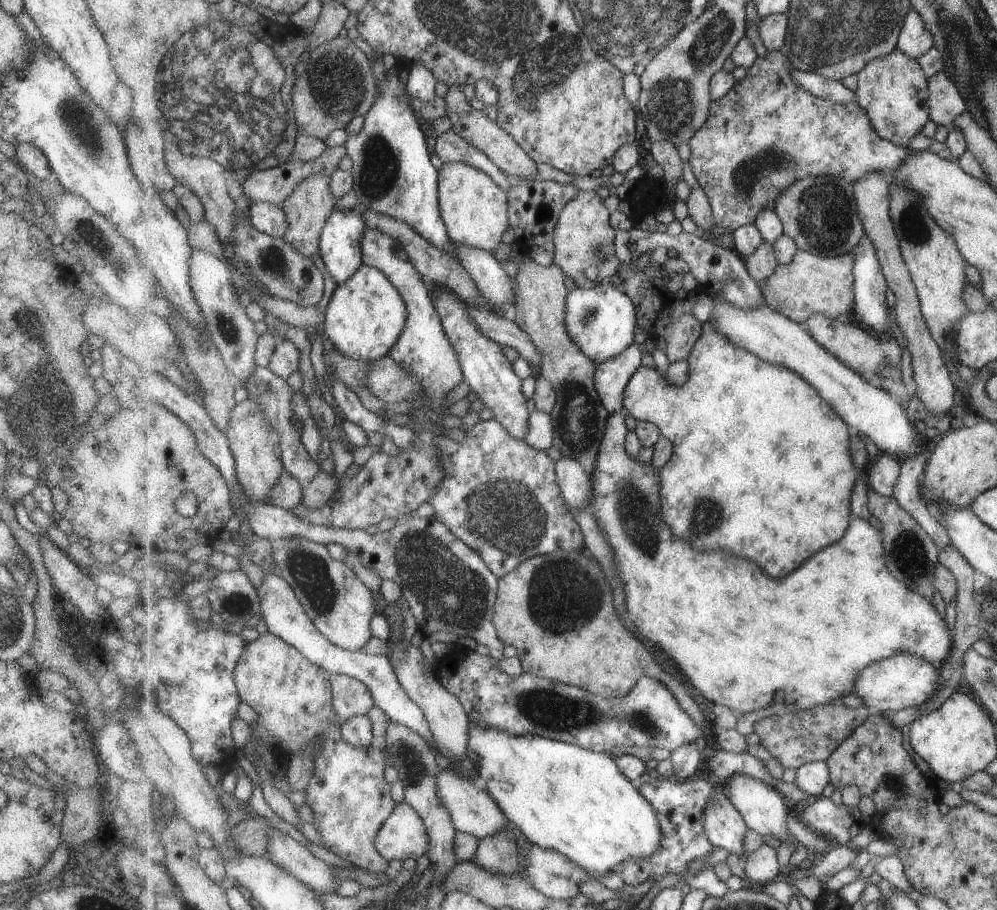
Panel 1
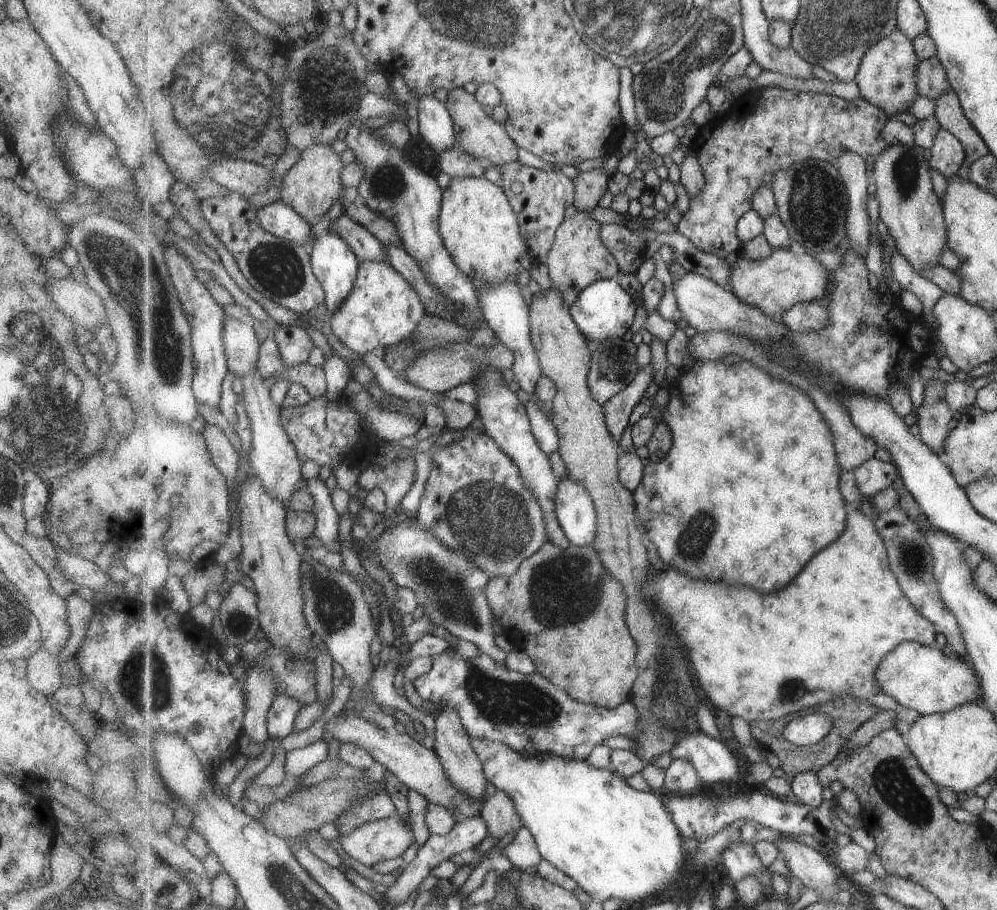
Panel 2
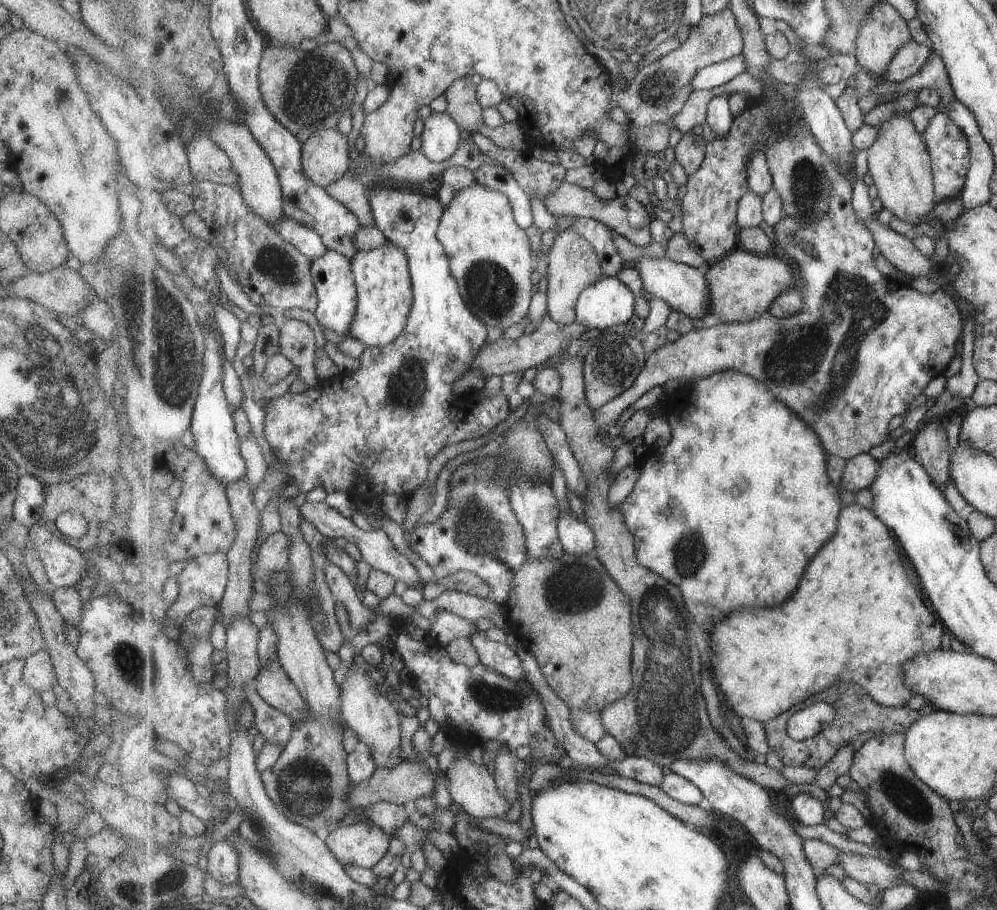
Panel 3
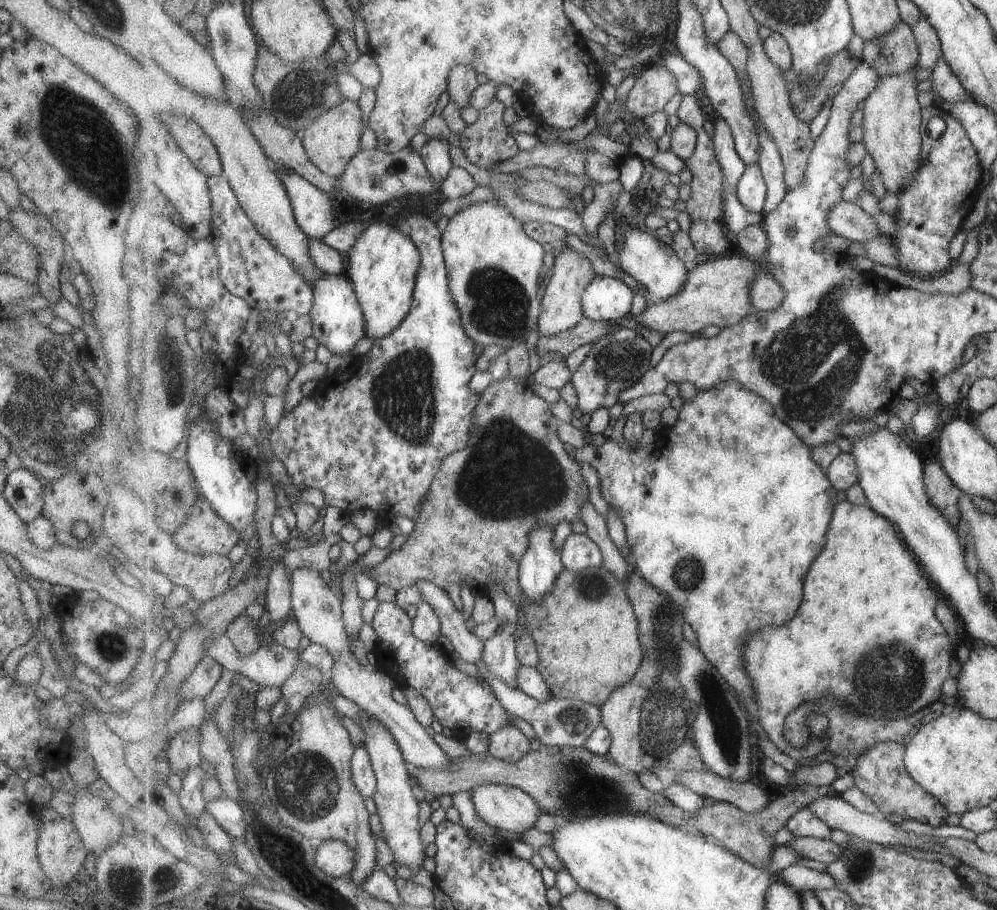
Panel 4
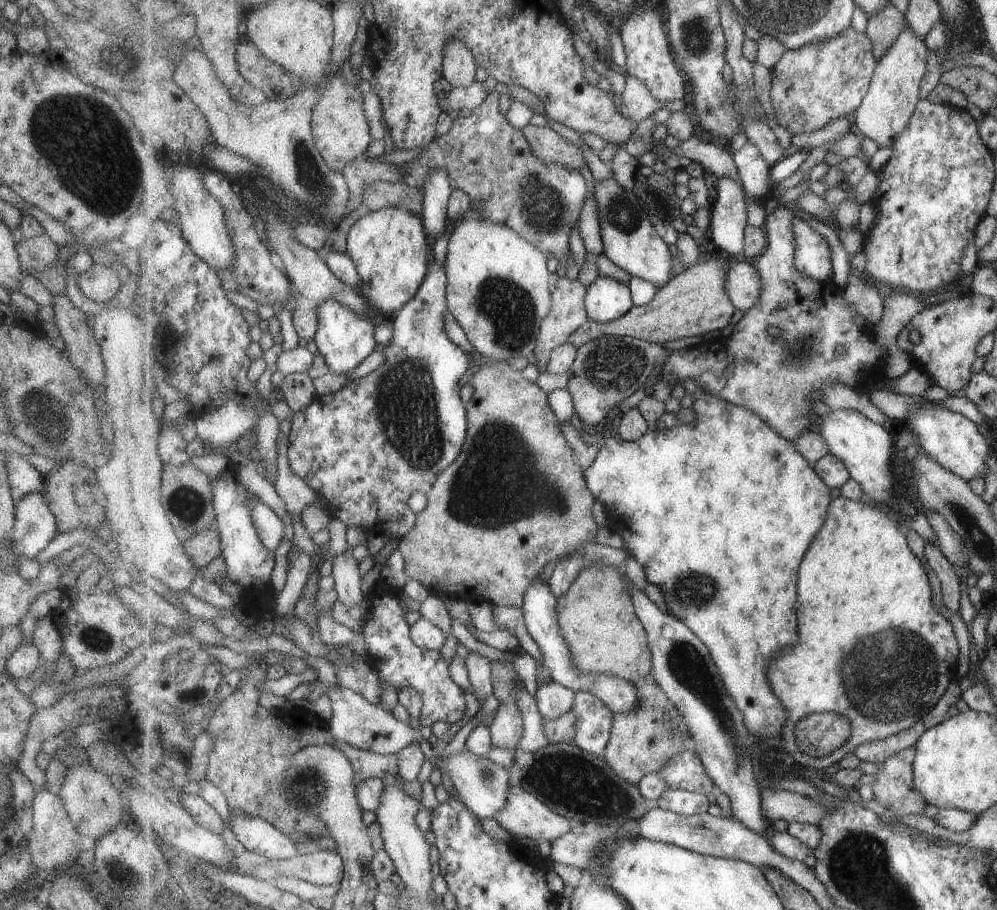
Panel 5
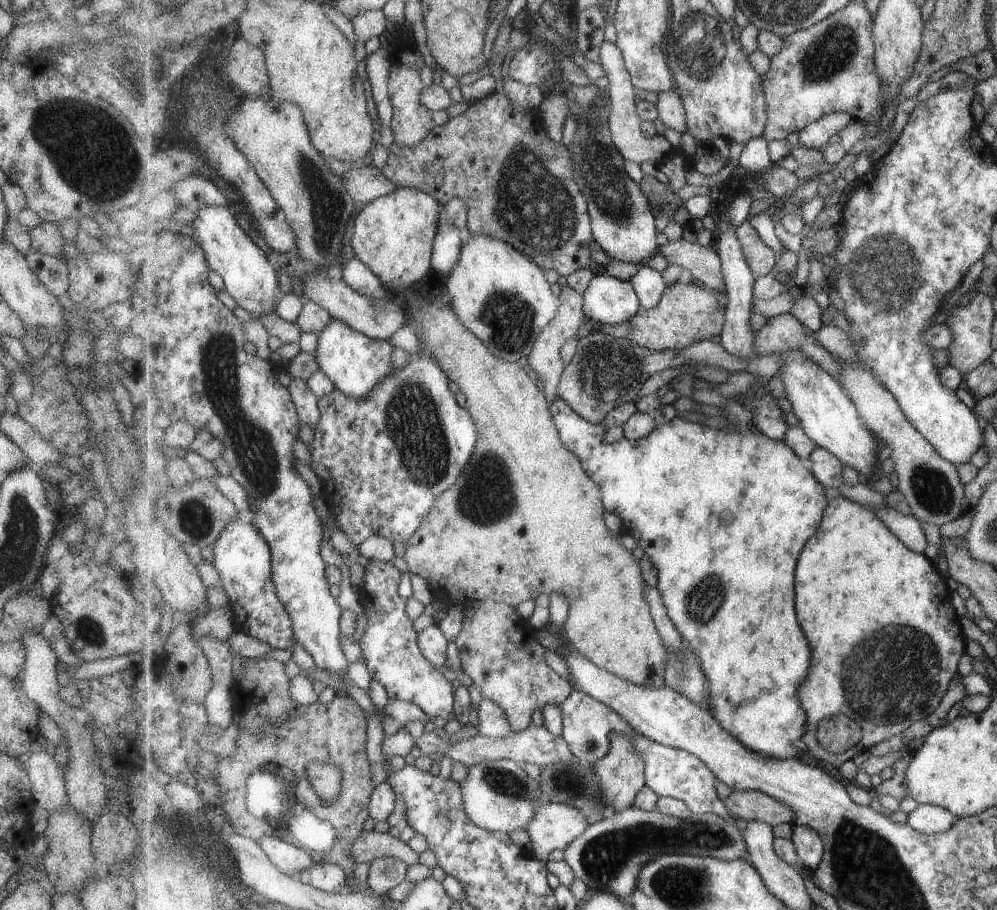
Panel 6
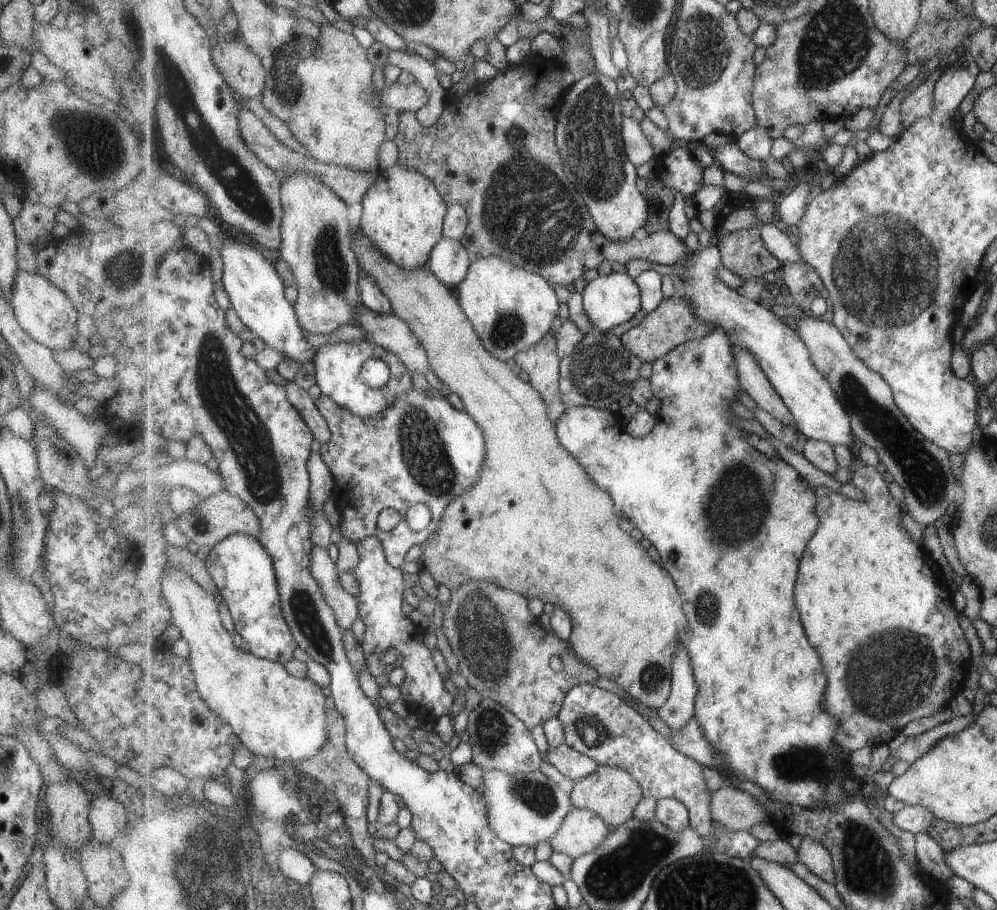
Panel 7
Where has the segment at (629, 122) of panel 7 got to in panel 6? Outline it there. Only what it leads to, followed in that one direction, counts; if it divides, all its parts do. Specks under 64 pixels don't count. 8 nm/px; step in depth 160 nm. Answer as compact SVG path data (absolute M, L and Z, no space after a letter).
M603 40L600 44L598 59L610 83L607 90L610 91L612 98L612 115L608 123L610 124L610 131L619 152L622 152L627 160L636 162L638 165L641 162L645 162L645 160L661 162L666 154L673 152L673 146L671 146L671 142L664 135L648 137L643 132L642 120L637 116L637 108L635 107L637 102L635 97L636 88L633 84L631 73L626 67L622 50L616 42Z

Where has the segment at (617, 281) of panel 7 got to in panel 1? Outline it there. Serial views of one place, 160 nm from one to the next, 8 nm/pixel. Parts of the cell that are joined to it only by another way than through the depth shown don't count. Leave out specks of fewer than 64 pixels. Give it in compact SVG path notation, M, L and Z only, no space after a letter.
M603 282L593 288L578 287L570 292L567 298L567 330L571 332L571 338L575 344L591 358L595 363L605 363L606 360L614 359L625 352L635 342L635 330L638 327L638 306L636 302L624 291L621 292L612 283Z

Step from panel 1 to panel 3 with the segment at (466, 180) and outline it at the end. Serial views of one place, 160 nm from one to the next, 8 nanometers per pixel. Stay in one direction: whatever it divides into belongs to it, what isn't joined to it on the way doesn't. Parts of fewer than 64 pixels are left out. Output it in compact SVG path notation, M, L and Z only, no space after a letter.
M473 183L454 193L444 208L439 240L450 256L450 267L471 310L487 326L507 330L527 316L533 296L535 246L518 225L508 194Z

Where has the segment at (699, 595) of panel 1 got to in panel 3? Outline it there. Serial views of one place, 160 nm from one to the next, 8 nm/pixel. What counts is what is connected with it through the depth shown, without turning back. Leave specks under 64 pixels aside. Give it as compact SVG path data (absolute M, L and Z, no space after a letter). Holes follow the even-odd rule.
M826 157L824 167L834 186L830 196L830 212L823 220L809 225L786 216L774 230L779 246L799 266L801 290L806 300L804 310L788 319L778 319L767 311L761 318L752 321L692 329L676 341L668 342L647 358L644 371L631 388L595 411L599 425L604 429L613 428L621 414L645 392L672 378L689 380L735 369L763 381L780 401L807 421L822 438L829 456L853 459L890 438L891 418L909 412L909 406L915 402L913 398L927 388L927 383L945 374L947 362L955 356L955 344L961 336L964 322L961 322L959 308L945 290L921 294L910 285L891 280L877 270L874 261L878 252L875 235L857 218L851 206L855 177L843 175L830 157ZM799 240L810 244L812 251L807 252ZM851 503L842 508L839 532L835 536L835 540L831 540L831 544L825 544L825 548L819 550L819 554L811 560L799 590L791 596L791 602L779 604L777 608L769 608L769 610L761 610L761 608L741 608L737 612L731 612L725 620L721 620L719 624L715 624L713 634L711 634L711 650L715 654L715 678L716 686L724 693L726 701L730 708L740 717L744 719L753 719L762 723L769 722L783 712L787 712L791 706L799 702L803 702L808 696L819 694L834 684L849 681L862 686L879 704L888 707L904 707L905 702L915 696L914 692L905 684L904 677L900 666L909 659L912 659L917 653L930 653L941 648L941 638L947 631L944 622L935 615L929 606L921 599L923 592L913 586L910 576L908 575L905 565L902 563L900 544L897 544L897 538L891 530L877 515L873 508L865 508L859 503Z

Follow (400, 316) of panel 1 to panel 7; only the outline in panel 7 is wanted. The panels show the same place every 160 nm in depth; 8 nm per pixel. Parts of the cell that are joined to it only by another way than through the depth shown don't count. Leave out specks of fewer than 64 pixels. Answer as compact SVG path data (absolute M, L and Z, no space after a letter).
M399 164L377 171L377 182L367 191L361 202L363 213L358 229L401 268L410 271L423 268L429 264L435 246L444 237L448 204L435 183L419 171Z

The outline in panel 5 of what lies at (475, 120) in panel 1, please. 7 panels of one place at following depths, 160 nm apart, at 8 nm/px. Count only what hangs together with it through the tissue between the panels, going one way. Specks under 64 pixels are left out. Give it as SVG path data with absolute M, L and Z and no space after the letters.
M452 39L444 51L444 78L452 88L471 86L479 67L472 50L462 41Z

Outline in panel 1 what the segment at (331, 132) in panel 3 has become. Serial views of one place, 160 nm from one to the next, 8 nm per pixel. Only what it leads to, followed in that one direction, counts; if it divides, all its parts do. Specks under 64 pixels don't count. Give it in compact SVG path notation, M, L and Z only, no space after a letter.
M315 172L313 176L309 176L307 180L303 180L295 191L285 202L282 208L287 214L289 220L289 230L284 238L287 242L291 242L295 246L297 252L303 252L305 256L320 255L319 244L327 220L330 220L331 214L336 210L335 194L331 192L332 176Z

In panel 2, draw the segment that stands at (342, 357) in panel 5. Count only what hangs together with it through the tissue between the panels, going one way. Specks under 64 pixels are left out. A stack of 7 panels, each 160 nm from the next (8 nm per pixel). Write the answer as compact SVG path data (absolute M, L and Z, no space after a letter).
M325 231L315 240L311 256L315 276L326 290L325 305L332 316L352 293L360 260L351 245L333 231Z

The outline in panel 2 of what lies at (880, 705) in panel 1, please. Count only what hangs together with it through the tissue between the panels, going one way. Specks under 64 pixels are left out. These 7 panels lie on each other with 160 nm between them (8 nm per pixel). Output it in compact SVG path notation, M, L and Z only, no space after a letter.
M915 641L901 643L891 651L879 665L876 678L880 690L892 697L898 706L913 709L920 715L948 712L980 697L980 680L972 666L953 654L947 655Z

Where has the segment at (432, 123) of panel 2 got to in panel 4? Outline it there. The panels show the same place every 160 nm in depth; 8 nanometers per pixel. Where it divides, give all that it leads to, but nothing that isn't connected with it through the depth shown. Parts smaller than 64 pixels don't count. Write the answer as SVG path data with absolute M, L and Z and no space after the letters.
M440 138L428 139L421 148L421 154L429 172L438 182L438 190L441 191L444 180L452 171L453 160L451 160L451 150L449 142Z

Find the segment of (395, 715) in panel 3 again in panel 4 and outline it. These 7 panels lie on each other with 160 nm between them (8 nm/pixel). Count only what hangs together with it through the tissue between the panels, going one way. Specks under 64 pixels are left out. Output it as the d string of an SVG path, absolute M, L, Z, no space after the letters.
M341 694L333 697L333 704L339 714L353 720L363 730L365 738L363 746L371 755L372 765L378 776L378 789L373 799L383 824L384 840L393 851L395 862L411 870L411 866L425 860L426 846L421 836L422 825L419 824L419 800L415 798L411 776L409 776L410 764L406 761L398 740L395 740L393 733L380 720L370 717L364 708Z

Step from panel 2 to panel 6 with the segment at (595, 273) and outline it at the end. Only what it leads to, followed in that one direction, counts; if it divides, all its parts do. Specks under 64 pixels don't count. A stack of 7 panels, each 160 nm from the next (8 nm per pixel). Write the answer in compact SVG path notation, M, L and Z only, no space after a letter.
M564 285L561 288L561 304L558 310L558 315L543 329L539 335L538 342L534 344L534 350L527 357L529 360L529 367L537 373L538 383L540 383L542 390L546 392L548 400L552 400L559 395L558 388L564 373L566 364L562 359L562 348L566 346L567 341L572 338L577 338L583 321L586 318L584 311L584 296L579 294L571 288L571 286Z

